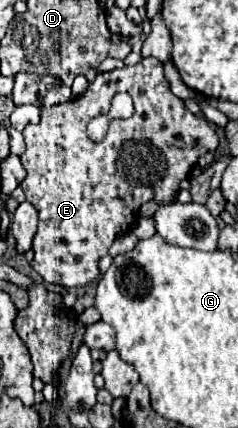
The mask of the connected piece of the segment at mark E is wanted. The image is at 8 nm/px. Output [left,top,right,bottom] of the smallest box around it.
[21,58,219,286]

